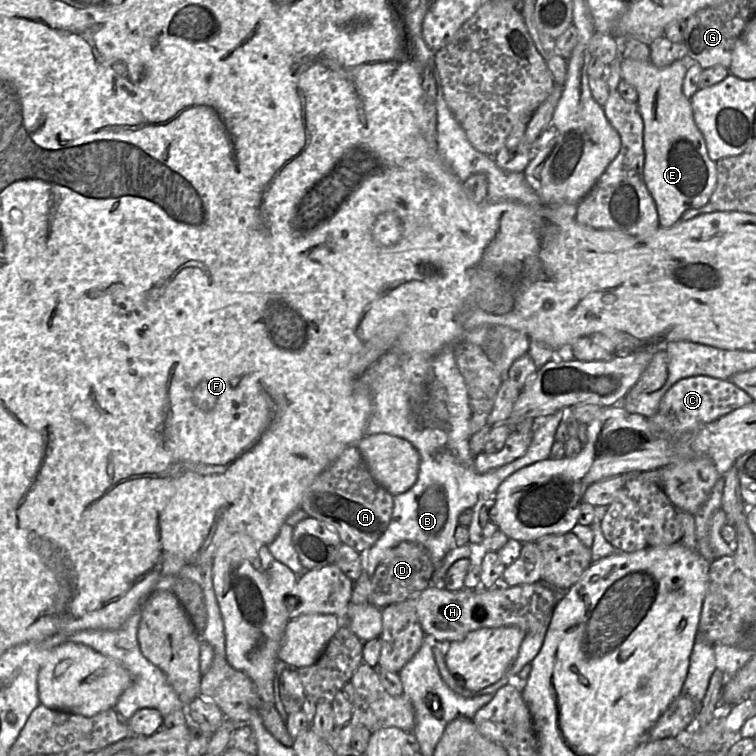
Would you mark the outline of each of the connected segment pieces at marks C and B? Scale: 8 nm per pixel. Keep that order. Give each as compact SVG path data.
M693 376L671 386L662 397L658 411L647 418L653 431L664 438L672 450L672 462L661 468L661 487L677 509L695 515L721 476L710 459L699 457L691 447L700 428L752 402L753 399L730 380Z
M446 346L435 355L401 355L390 350L373 364L370 377L373 412L365 428L365 435L388 434L407 440L420 454L420 467L418 479L413 487L405 493L394 496L390 523L383 535L366 553L368 576L370 578L375 573L385 553L401 542L423 545L428 550L436 568L446 554L455 547L454 534L459 525L458 517L465 509L472 509L480 500L494 497L499 485L513 473L549 458L563 411L559 410L533 419L533 438L522 457L486 473L478 473L474 464L475 456L470 449L471 409L467 386L456 364L452 346Z

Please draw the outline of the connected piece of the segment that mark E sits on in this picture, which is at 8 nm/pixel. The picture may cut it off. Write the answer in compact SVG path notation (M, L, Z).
M688 55L662 68L655 66L650 60L622 59L621 62L621 78L633 85L638 92L636 104L644 124L644 182L655 202L659 225L663 228L675 225L685 211L707 204L717 182L716 162L708 156L704 137L694 121L690 98L682 91L685 74L693 62Z

